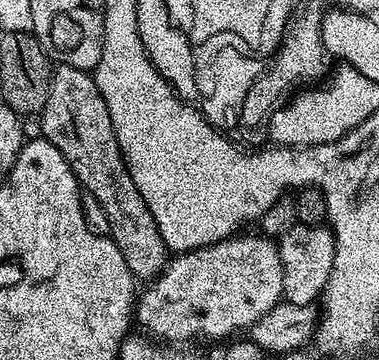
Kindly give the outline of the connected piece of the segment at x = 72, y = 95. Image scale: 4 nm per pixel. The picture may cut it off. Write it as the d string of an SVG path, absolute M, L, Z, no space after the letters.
M59 65L52 75L50 96L38 122L41 135L54 144L70 164L83 193L100 205L108 221L107 233L112 242L118 244L133 279L155 280L168 265L170 251L162 240L162 232L158 232L158 224L154 224L154 216L150 216L150 208L146 208L146 200L142 200L142 192L138 192L130 176L127 159L117 142L109 109L95 77L87 70Z

